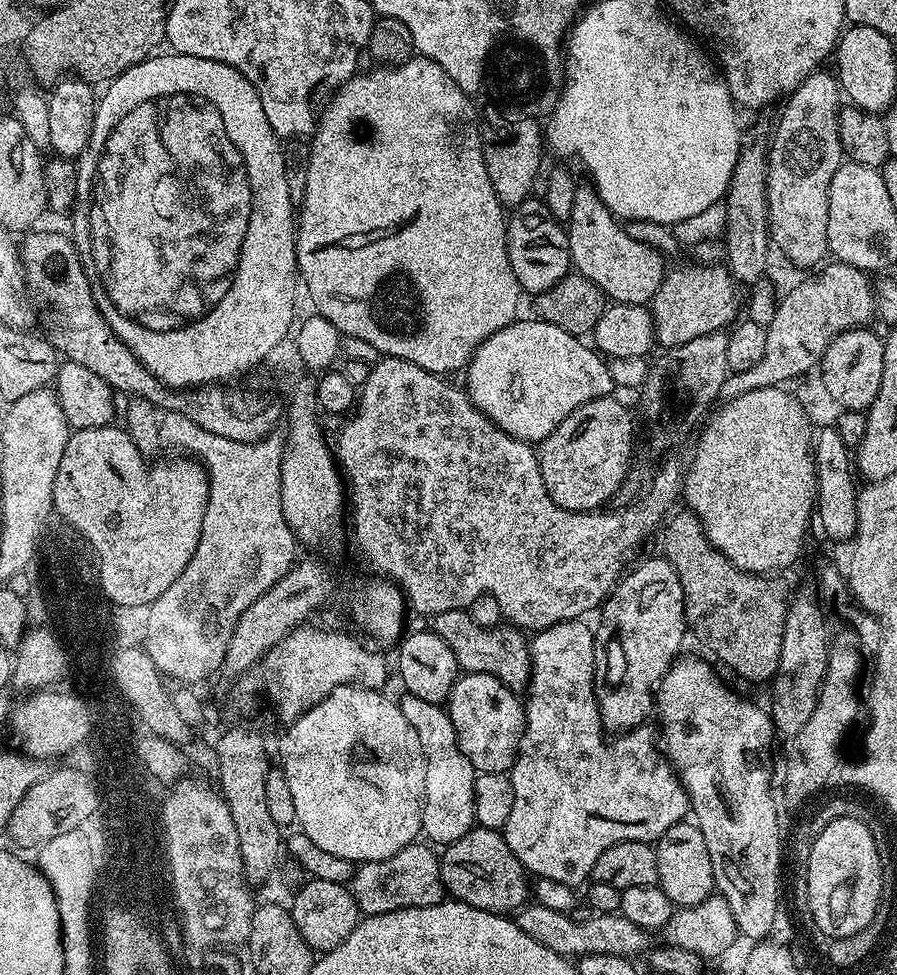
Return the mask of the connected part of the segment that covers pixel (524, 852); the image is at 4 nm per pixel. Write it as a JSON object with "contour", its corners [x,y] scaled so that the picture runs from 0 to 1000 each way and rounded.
{"contour":[[[650,635],[622,638],[618,642],[605,644],[604,647],[592,653],[593,695],[589,698],[586,717],[583,719],[584,752],[580,758],[580,767],[575,770],[575,779],[571,783],[569,789],[571,805],[573,806],[573,827],[569,830],[569,839],[564,839],[560,850],[562,863],[566,865],[569,872],[573,872],[573,880],[577,880],[577,884],[582,884],[582,888],[589,895],[598,901],[613,901],[618,905],[627,905],[639,909],[645,909],[647,906],[650,908],[659,899],[662,884],[667,884],[669,877],[676,872],[680,872],[680,868],[699,862],[730,864],[747,847],[759,844],[769,833],[767,811],[759,804],[754,789],[745,783],[745,777],[740,774],[737,764],[734,762],[734,751],[730,746],[705,747],[701,751],[692,751],[681,757],[676,754],[676,748],[673,742],[669,739],[669,729],[664,723],[666,696],[664,684],[662,683],[664,653],[661,645],[659,643],[654,644],[651,639]]]}

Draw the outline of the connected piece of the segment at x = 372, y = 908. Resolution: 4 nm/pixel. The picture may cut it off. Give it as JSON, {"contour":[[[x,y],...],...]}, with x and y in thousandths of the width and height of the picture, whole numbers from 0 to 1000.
{"contour":[[[460,864],[444,876],[429,882],[405,883],[394,893],[390,904],[392,920],[406,939],[420,939],[449,931],[484,929],[496,922],[495,907],[491,903],[491,884],[487,875],[476,865]]]}

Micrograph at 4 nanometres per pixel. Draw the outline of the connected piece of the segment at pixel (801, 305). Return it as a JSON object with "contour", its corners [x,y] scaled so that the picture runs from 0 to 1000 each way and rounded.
{"contour":[[[926,270],[897,282],[901,283],[897,287],[890,288],[874,305],[868,305],[863,326],[858,326],[852,338],[854,360],[849,368],[836,375],[836,379],[816,382],[809,392],[805,392],[804,411],[817,410],[836,400],[877,395],[877,390],[904,377],[906,381],[913,374],[930,346],[969,331],[972,319],[974,322],[979,316],[978,301],[968,292],[969,280],[946,271]]]}

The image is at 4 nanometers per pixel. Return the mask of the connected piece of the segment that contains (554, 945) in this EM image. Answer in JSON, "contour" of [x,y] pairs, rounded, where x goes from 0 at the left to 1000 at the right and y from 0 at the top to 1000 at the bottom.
{"contour":[[[593,925],[579,932],[573,943],[579,953],[601,969],[616,974],[623,981],[634,983],[645,983],[658,978],[689,978],[707,983],[713,976],[719,977],[725,970],[725,967],[722,968],[724,955],[708,950],[691,936],[680,938],[663,936],[656,944],[642,946],[630,935],[610,932],[609,929]]]}

